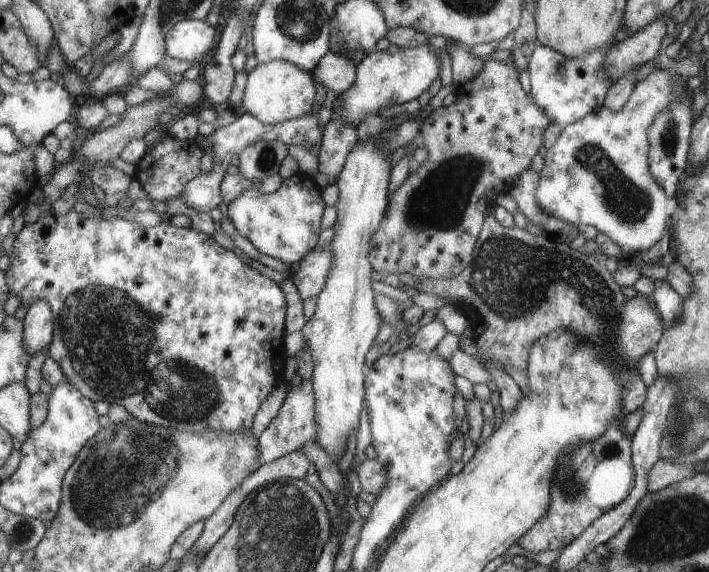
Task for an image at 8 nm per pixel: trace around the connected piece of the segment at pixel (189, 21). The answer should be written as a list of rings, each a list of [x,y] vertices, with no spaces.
[[[186,18],[171,28],[165,43],[165,56],[198,62],[197,65],[202,67],[217,46],[216,28],[204,19]]]

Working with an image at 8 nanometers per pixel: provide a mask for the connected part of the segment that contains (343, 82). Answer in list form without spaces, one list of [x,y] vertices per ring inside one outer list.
[[[327,53],[320,59],[318,66],[311,72],[316,84],[322,84],[325,90],[332,90],[336,95],[352,87],[356,80],[356,64],[352,59]]]

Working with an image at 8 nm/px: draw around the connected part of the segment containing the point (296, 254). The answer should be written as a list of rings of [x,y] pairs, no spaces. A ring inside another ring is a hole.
[[[298,172],[282,181],[276,192],[264,194],[256,188],[246,188],[228,205],[228,217],[237,233],[248,238],[262,254],[278,258],[286,264],[299,263],[316,246],[320,220],[326,205],[320,188],[310,175]]]

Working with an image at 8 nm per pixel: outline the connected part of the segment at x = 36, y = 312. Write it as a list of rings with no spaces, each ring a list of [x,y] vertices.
[[[39,300],[29,307],[25,318],[26,344],[32,356],[51,348],[55,336],[55,310],[48,300]]]

